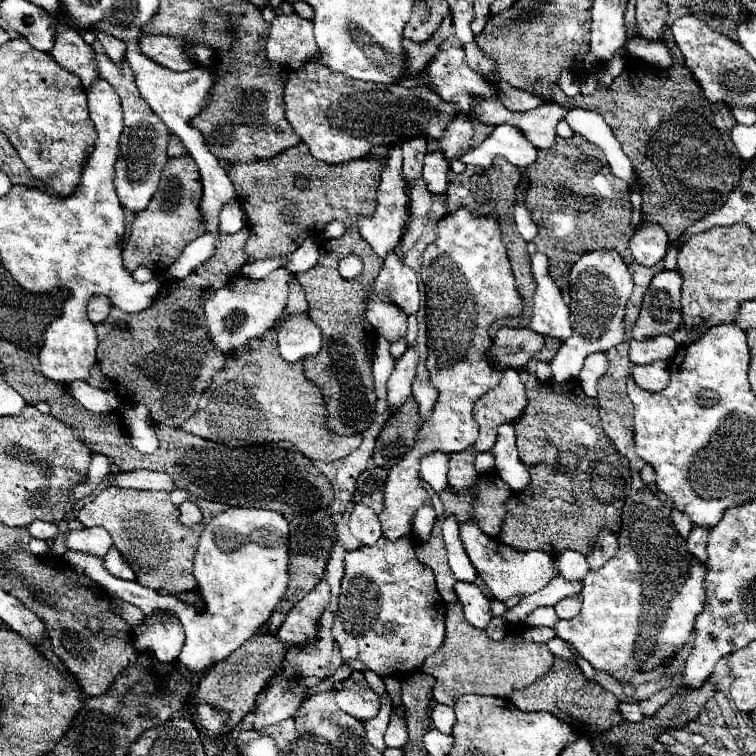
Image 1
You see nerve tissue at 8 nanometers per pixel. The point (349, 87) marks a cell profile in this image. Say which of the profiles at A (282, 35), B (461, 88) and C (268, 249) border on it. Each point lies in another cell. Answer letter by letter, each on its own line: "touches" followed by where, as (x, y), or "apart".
A: touches (301, 65)
B: touches (443, 98)
C: touches (328, 162)

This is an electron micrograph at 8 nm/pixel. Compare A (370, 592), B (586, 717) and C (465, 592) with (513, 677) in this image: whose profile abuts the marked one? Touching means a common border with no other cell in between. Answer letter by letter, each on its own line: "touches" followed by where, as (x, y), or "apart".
A: touches (443, 639)
B: touches (534, 680)
C: touches (467, 620)

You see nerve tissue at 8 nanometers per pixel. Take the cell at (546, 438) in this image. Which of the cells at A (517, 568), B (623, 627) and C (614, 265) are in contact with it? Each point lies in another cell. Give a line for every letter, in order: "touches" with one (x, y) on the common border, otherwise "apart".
A: touches (524, 550)
B: touches (624, 502)
C: touches (579, 384)

